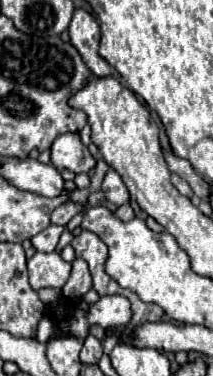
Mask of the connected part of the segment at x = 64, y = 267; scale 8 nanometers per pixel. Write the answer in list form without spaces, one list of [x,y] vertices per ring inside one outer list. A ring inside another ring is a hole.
[[[35,252],[33,258],[27,260],[29,284],[33,290],[41,288],[63,288],[69,278],[71,264],[67,264],[57,252],[43,254]]]

